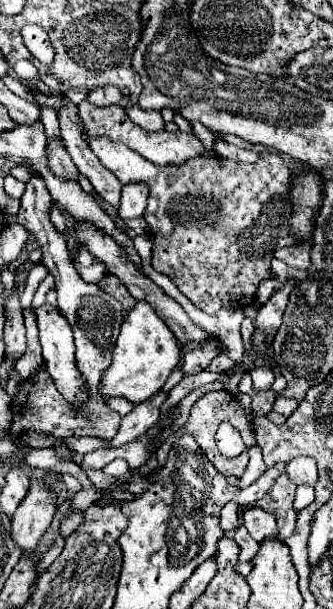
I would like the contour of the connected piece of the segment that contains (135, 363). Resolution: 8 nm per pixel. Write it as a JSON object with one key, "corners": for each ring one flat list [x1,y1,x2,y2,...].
{"corners":[[139,301,121,325,111,367,105,369,105,373,101,375,101,397,123,397,131,403,143,403,161,391,179,359,181,349,177,347,177,339,173,337,171,329,165,325,163,319,157,317,151,305]]}

